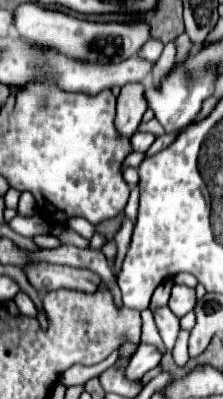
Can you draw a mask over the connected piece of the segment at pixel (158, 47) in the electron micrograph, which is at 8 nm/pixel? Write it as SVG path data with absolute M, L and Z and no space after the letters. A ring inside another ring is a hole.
M150 39L150 41L140 49L140 53L138 53L138 55L154 63L154 61L160 57L162 49L164 49L164 45L162 45L162 41L160 41L160 39Z

